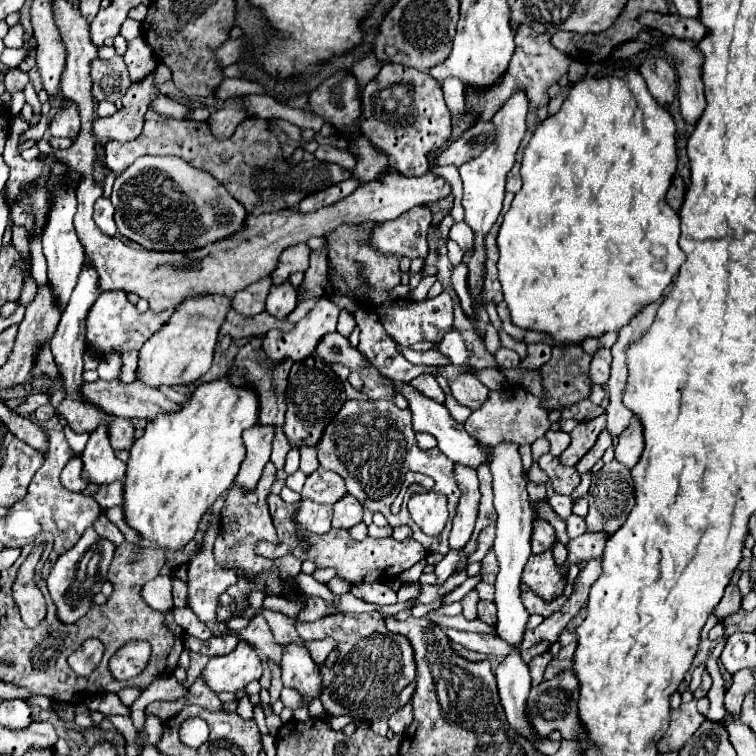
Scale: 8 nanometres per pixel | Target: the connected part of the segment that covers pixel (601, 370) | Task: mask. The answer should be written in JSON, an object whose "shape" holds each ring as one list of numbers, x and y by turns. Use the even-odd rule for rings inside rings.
{"shape":[[600,348,590,364,590,378,594,384,606,386,606,380,610,378,610,364,612,364,612,354,606,348]]}

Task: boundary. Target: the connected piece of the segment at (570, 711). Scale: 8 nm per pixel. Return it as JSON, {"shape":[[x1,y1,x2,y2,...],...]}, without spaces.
{"shape":[[564,670,556,678,544,680,542,684,530,688,530,696,526,698,526,712,528,712,526,716,530,716,530,724,534,724,534,732,538,732,538,736,542,738,546,738,552,730,558,730,566,740,582,740,582,736,586,734,578,720,576,702,578,702,578,680,572,674,572,670]]}

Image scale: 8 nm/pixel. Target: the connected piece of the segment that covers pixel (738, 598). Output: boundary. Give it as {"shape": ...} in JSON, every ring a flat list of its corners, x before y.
{"shape":[[728,584,726,592,724,592,722,600,720,600,720,604,714,610,714,614,718,618,726,618,726,616,734,614,736,610,740,610,740,604,742,604,742,594,740,594,738,586,736,584]]}

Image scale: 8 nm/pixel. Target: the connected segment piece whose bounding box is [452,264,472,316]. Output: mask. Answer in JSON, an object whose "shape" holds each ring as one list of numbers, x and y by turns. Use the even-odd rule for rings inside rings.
{"shape":[[464,264,454,268,454,272,452,272,452,286,454,286,454,290,456,290,456,294,458,294,460,302,462,302,464,312,470,316,472,310,470,310,470,294,468,294,468,288,466,288,466,266]]}

